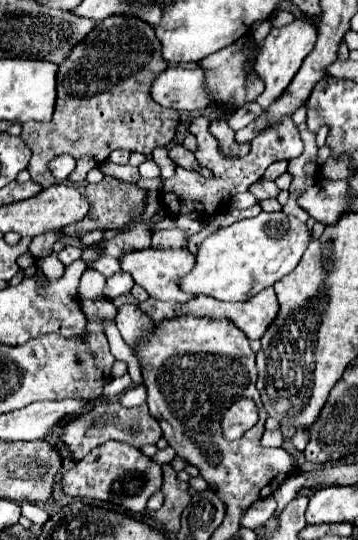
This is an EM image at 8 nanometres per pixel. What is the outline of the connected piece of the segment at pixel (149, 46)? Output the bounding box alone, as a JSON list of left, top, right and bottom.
[21,16,179,186]

